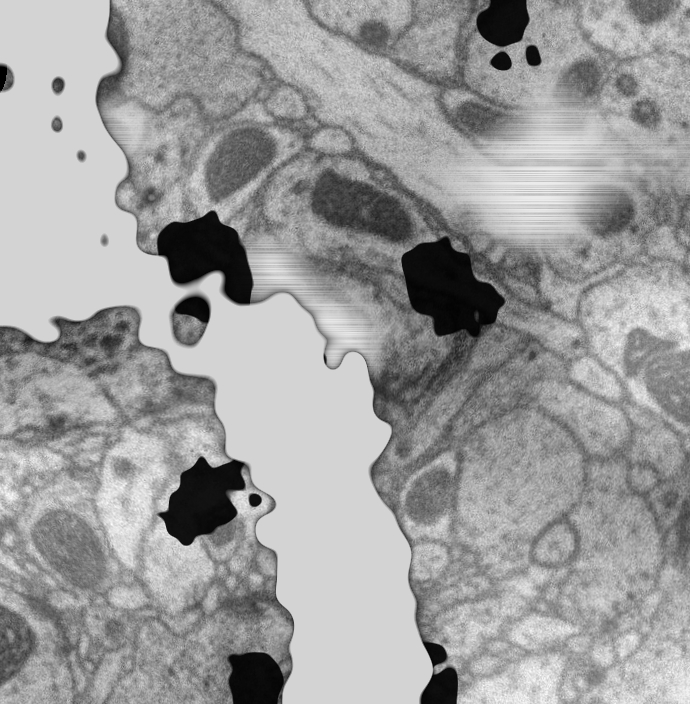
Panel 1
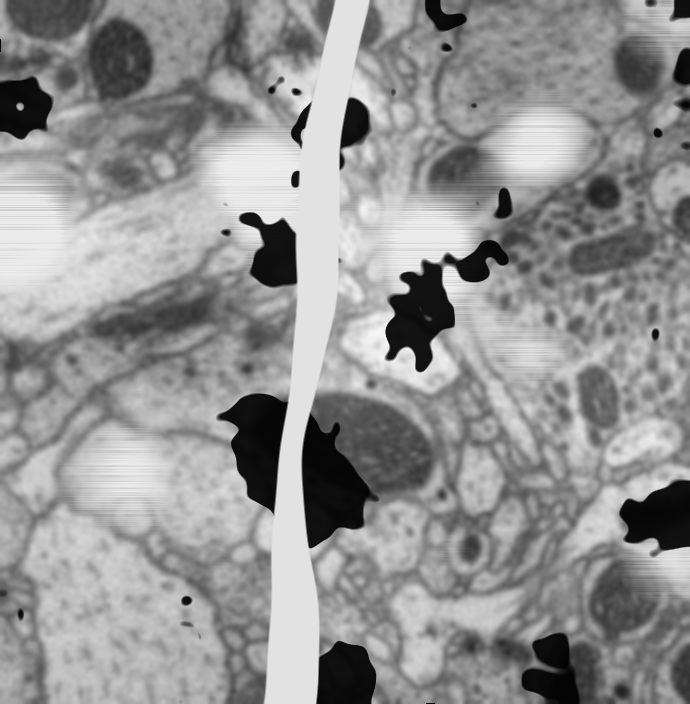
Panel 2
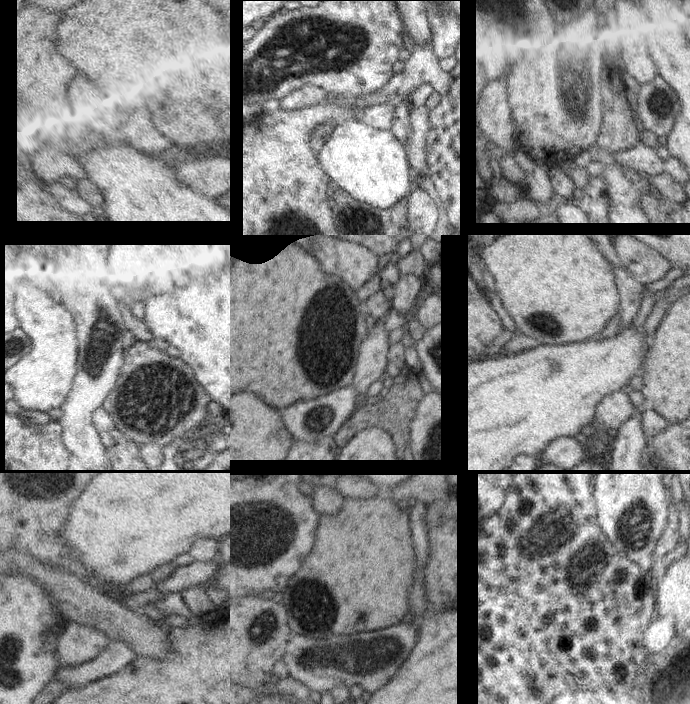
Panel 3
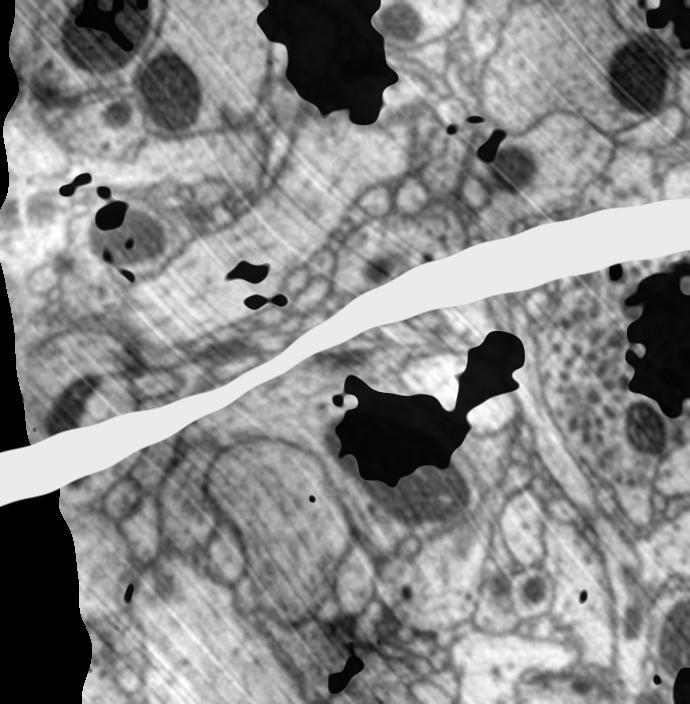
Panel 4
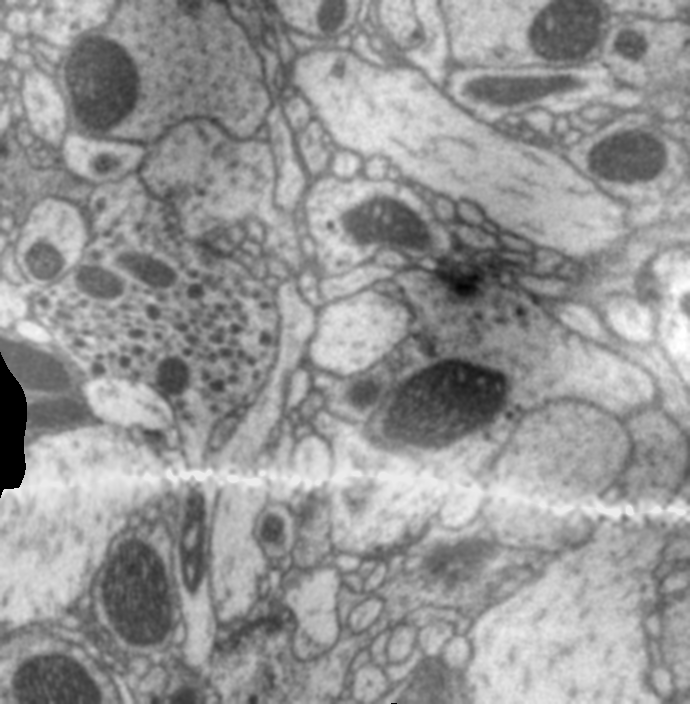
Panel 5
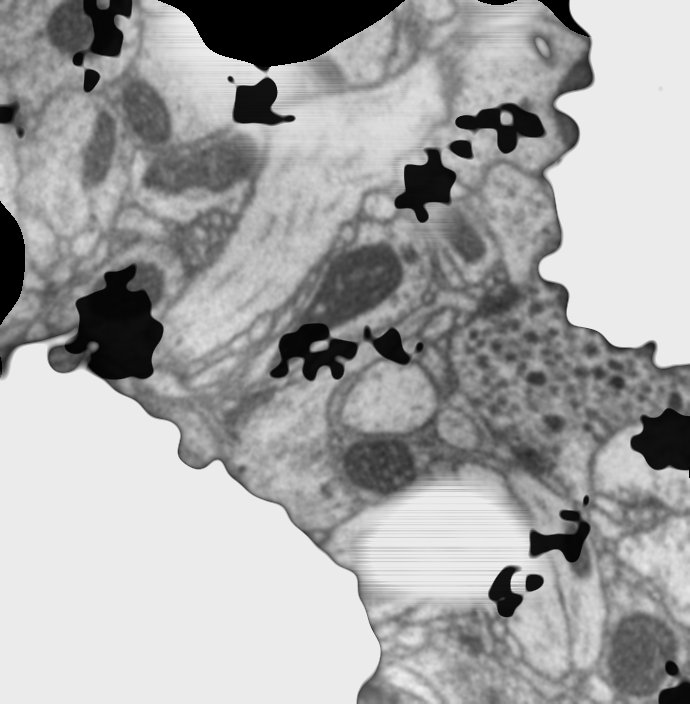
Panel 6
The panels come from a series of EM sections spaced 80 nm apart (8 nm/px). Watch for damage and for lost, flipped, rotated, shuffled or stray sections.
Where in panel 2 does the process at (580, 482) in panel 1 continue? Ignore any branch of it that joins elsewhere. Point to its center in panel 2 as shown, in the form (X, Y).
(208, 496)

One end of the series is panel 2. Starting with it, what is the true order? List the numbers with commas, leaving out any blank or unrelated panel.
2, 4, 5, 3, 6, 1

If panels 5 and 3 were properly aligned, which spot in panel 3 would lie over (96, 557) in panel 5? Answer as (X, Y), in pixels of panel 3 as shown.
(204, 379)

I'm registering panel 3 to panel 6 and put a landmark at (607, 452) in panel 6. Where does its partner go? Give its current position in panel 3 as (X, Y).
(118, 249)

